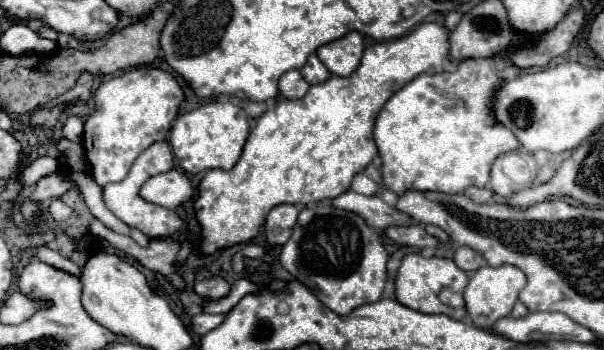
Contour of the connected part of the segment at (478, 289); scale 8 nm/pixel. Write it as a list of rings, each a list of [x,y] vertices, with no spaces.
[[[511,264],[497,266],[497,268],[493,268],[493,266],[483,266],[483,268],[479,268],[479,270],[473,274],[473,278],[469,280],[467,288],[465,288],[467,312],[469,312],[469,318],[473,320],[473,324],[479,326],[479,328],[489,328],[489,326],[493,326],[499,318],[509,316],[509,312],[511,312],[513,304],[517,302],[517,296],[519,296],[519,292],[523,290],[525,282],[527,282],[525,274],[523,274],[519,268],[511,266]]]

